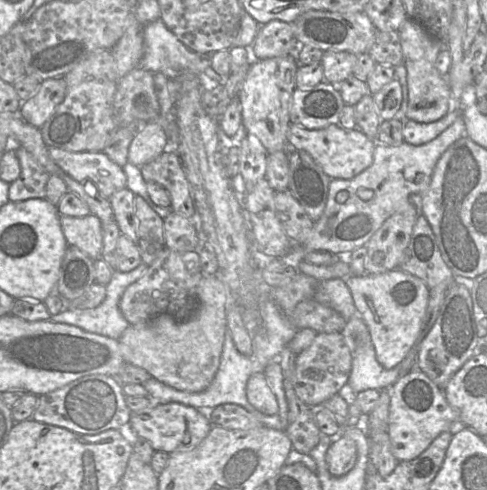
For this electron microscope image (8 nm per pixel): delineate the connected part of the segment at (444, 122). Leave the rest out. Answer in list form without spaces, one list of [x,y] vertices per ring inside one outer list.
[[[453,105],[451,110],[441,119],[430,123],[419,123],[405,120],[403,126],[403,141],[412,145],[423,145],[438,137],[458,117],[460,110]]]

